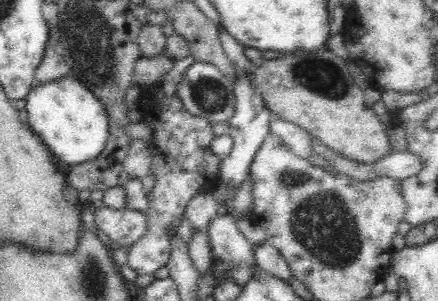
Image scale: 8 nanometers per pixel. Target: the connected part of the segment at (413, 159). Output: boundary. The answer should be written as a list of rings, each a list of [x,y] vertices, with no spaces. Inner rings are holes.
[[[396,151],[387,154],[383,159],[368,166],[374,178],[392,178],[403,180],[416,175],[422,169],[422,161],[418,155],[408,151]]]

